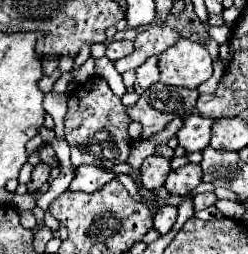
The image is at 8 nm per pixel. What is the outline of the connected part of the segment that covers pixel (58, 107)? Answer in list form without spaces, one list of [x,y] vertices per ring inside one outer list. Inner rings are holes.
[[[53,91],[45,94],[42,105],[46,113],[50,114],[55,122],[55,136],[64,137],[64,117],[67,112],[68,95],[56,94]]]

